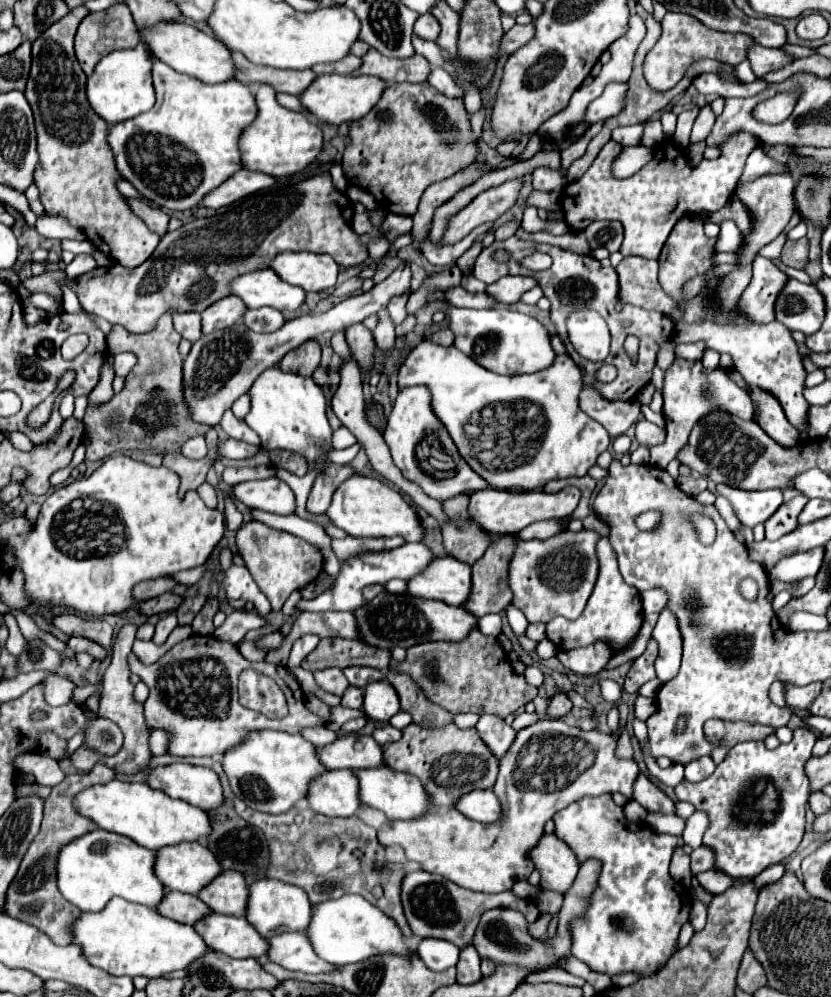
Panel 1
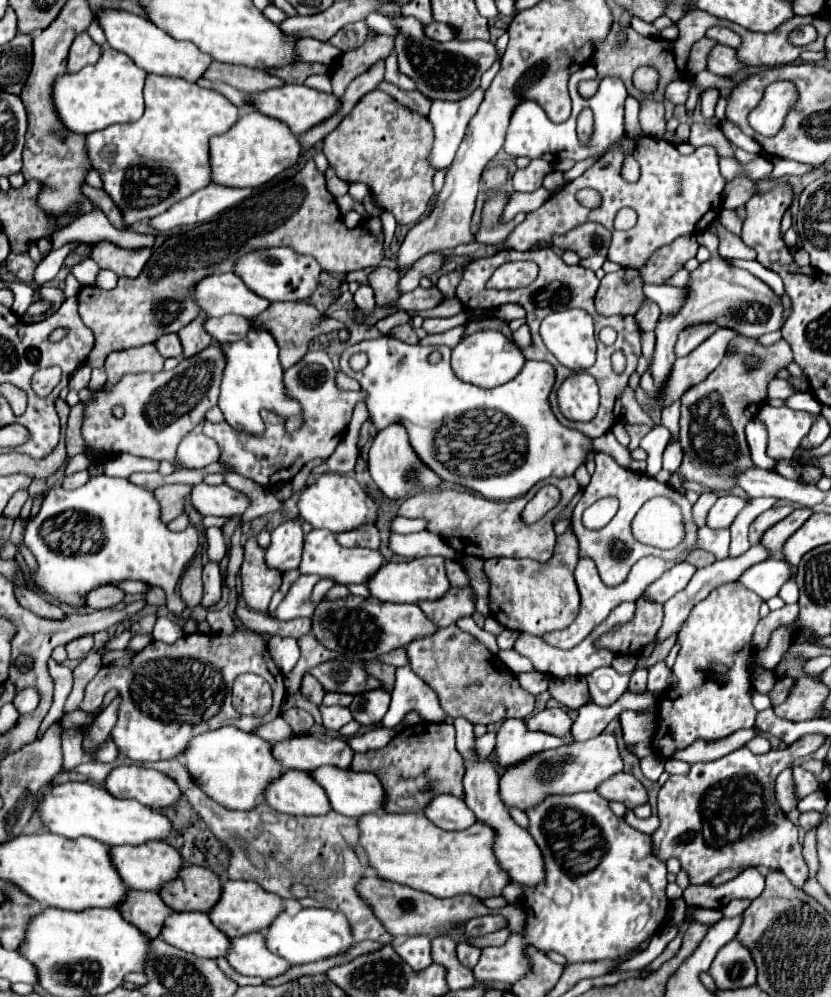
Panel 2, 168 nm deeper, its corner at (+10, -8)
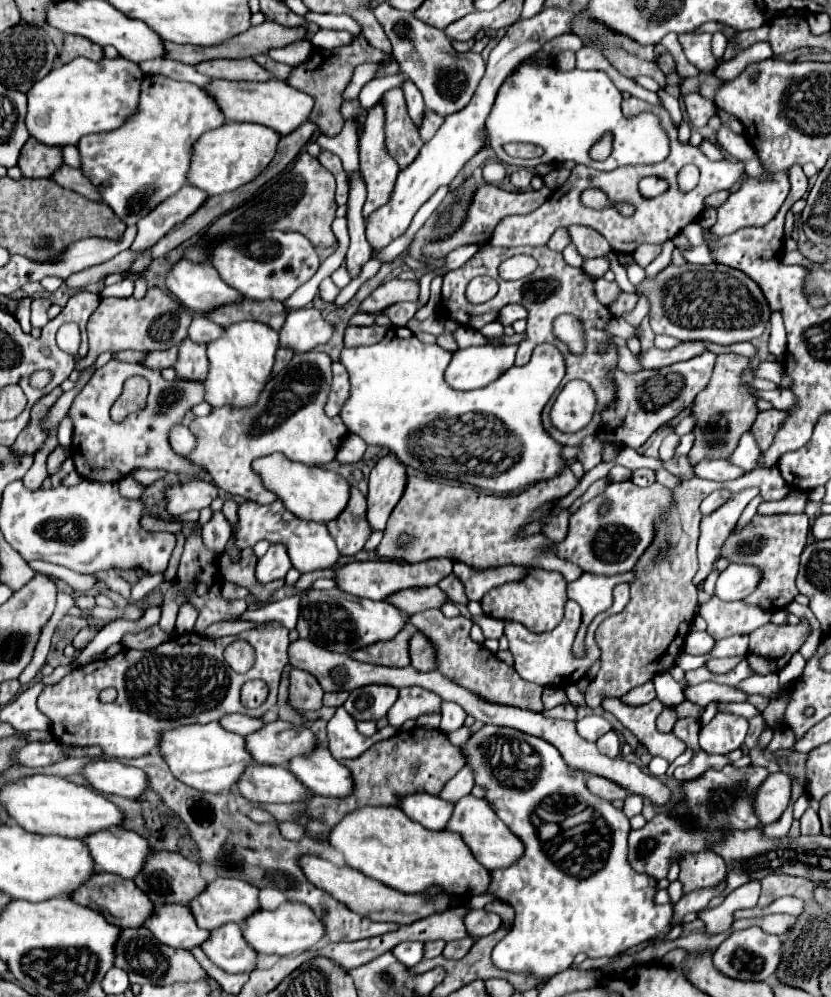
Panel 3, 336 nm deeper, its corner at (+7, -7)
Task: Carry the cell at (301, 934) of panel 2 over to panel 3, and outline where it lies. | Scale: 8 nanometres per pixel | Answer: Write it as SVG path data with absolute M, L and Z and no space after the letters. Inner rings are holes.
M285 901L275 911L259 909L249 919L245 919L243 935L247 943L257 951L257 969L268 969L281 957L299 955L303 951L313 949L325 937L325 925L321 925L321 919L313 913L313 909L309 909L309 905Z

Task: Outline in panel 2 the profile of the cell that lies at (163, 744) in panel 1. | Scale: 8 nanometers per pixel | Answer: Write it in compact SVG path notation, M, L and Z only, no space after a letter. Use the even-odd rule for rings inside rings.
M110 740L102 742L102 746L96 750L98 762L112 762L112 760L116 760L116 756L118 756L118 750L116 750L114 742L110 742Z

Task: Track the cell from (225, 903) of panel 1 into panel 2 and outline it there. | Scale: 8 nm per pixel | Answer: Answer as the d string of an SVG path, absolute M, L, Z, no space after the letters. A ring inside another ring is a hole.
M182 866L178 876L164 884L158 894L174 912L208 912L220 898L220 878L202 866Z

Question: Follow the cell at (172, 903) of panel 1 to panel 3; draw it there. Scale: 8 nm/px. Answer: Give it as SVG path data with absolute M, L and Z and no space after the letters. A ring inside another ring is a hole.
M97 873L93 879L89 879L83 887L77 889L73 901L101 911L109 923L119 927L143 927L149 919L149 913L153 913L153 903L149 901L149 897L145 897L145 893L141 893L141 889L137 889L133 881L127 881L111 873Z

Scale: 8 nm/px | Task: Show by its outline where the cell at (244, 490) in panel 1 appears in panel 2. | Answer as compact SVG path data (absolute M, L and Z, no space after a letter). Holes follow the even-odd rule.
M200 482L192 486L190 504L200 516L236 516L248 508L250 500L224 484L208 486Z

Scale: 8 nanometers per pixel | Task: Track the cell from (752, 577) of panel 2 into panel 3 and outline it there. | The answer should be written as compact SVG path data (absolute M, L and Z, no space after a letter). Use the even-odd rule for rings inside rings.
M729 565L717 579L715 595L723 601L745 599L749 593L753 593L753 589L757 589L761 579L761 569L755 565Z

